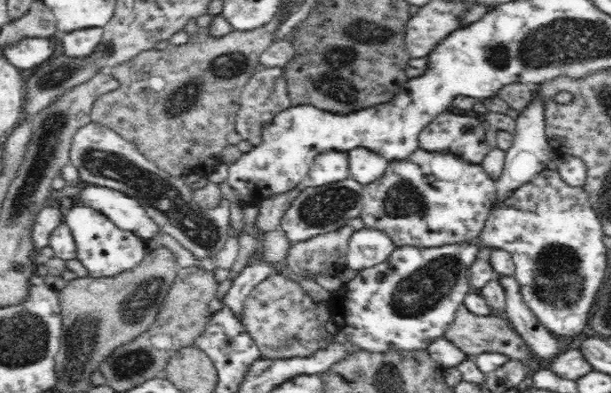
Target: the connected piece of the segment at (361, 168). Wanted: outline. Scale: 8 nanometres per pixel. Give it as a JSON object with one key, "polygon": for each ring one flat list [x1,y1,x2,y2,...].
{"polygon":[[362,147,349,150,347,153,350,177,363,185,378,180,389,163,382,155]]}

